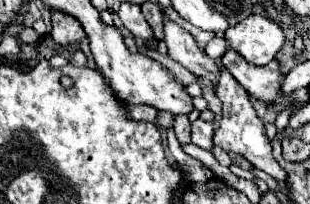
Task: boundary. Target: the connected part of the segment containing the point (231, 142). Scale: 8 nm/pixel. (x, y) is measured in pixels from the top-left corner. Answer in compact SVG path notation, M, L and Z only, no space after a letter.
M222 67L220 77L218 77L218 85L216 85L216 95L222 101L222 121L220 121L220 129L214 133L214 145L222 147L224 151L232 151L242 155L244 159L248 159L256 169L268 173L270 177L274 177L276 181L286 181L286 171L276 163L276 159L272 157L272 147L270 141L266 137L264 131L264 123L260 121L260 117L256 115L248 93L242 89L242 85Z

